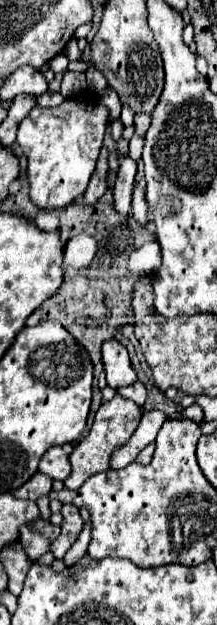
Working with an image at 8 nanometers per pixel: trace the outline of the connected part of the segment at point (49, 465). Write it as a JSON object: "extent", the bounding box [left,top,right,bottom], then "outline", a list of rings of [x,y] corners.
{"extent":[39,446,71,480],"outline":[[[61,446],[49,448],[39,462],[39,472],[45,472],[53,480],[65,480],[71,474],[71,462],[65,450]]]}

